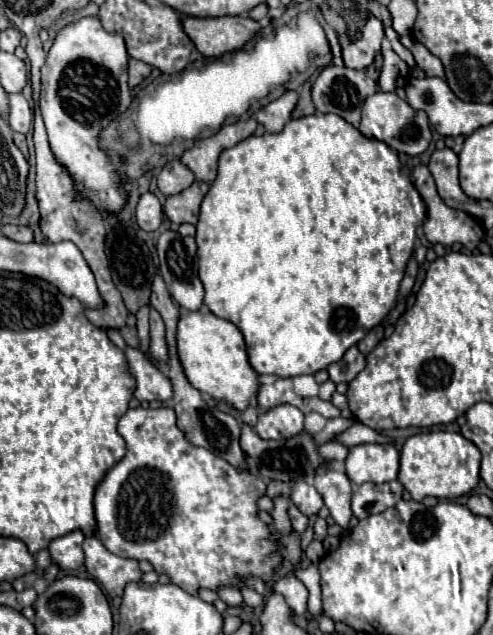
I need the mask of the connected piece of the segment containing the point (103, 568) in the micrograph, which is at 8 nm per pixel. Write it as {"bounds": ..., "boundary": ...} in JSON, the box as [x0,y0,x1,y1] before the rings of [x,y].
{"bounds":[83,537,141,597],"boundary":[[[89,537],[83,543],[85,551],[85,567],[91,579],[95,579],[111,597],[123,595],[127,583],[137,581],[141,577],[141,569],[137,561],[123,559],[109,553],[97,537]]]}

